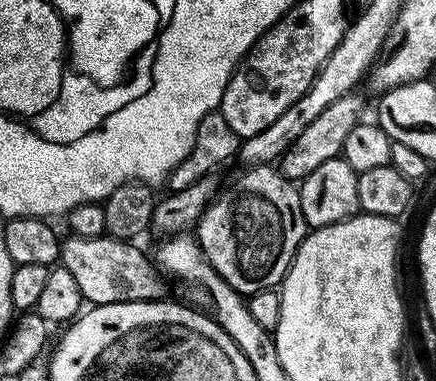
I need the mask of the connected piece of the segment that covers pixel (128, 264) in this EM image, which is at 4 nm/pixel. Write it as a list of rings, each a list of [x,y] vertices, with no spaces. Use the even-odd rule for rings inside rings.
[[[66,237],[60,243],[60,266],[72,273],[72,278],[76,280],[76,285],[80,285],[80,293],[87,304],[112,305],[161,300],[166,291],[162,284],[163,276],[155,260],[151,256],[150,260],[140,248],[134,246],[138,245],[125,239]]]

